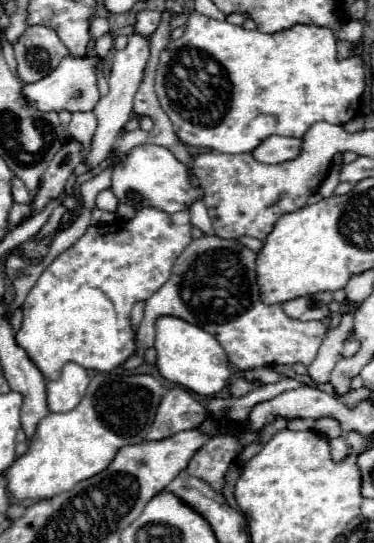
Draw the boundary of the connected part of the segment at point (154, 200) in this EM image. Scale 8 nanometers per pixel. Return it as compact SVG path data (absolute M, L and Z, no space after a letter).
M139 145L133 147L123 161L119 161L113 167L113 179L111 179L111 191L121 203L137 207L161 207L161 211L177 213L187 209L193 199L199 199L203 191L199 187L193 187L189 183L187 167L165 147L157 145Z

